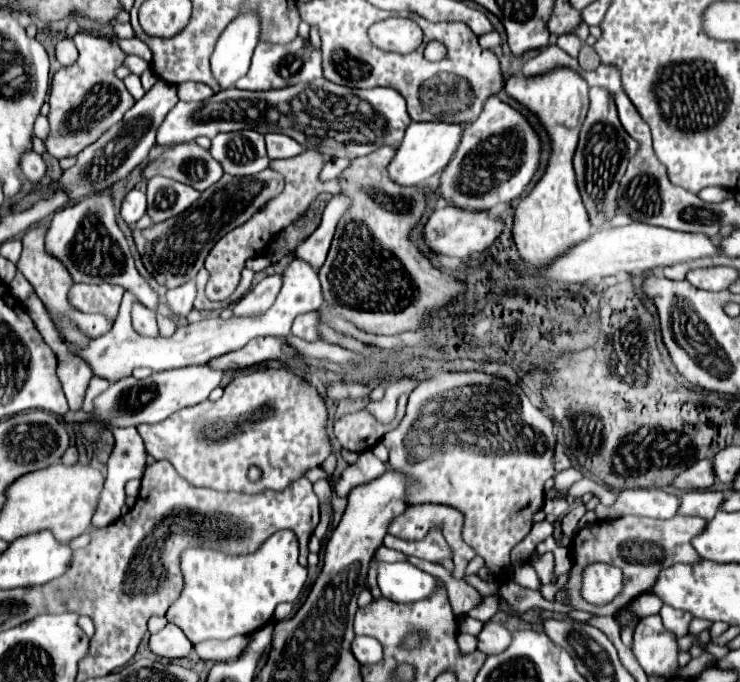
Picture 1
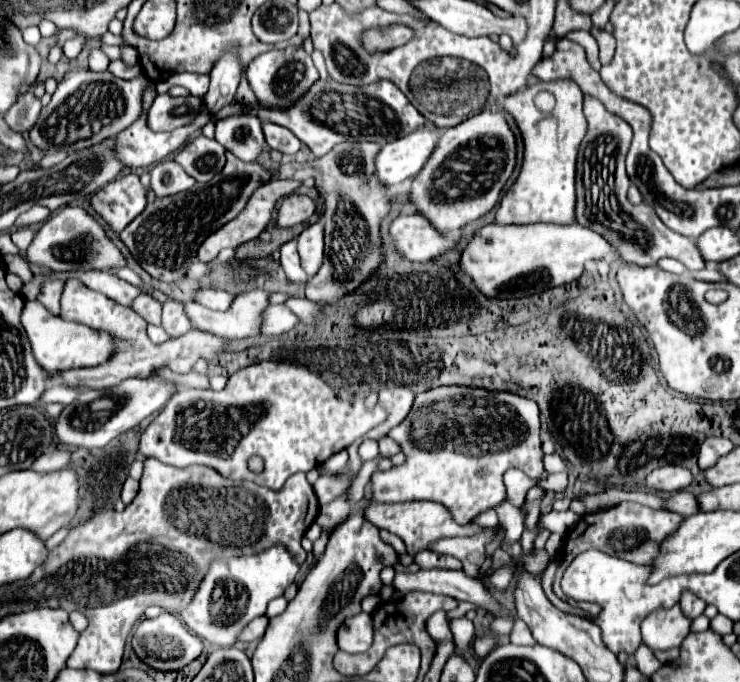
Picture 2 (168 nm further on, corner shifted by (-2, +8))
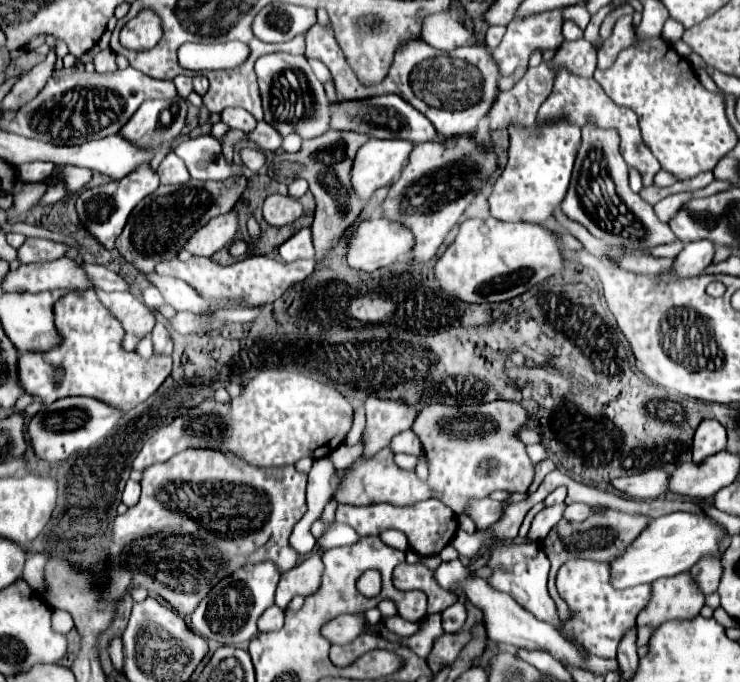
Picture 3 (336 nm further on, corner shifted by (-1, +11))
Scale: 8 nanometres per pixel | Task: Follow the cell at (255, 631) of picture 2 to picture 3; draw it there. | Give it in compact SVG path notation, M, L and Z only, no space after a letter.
M277 605L269 607L257 621L257 627L259 631L277 631L283 627L283 609L279 609Z

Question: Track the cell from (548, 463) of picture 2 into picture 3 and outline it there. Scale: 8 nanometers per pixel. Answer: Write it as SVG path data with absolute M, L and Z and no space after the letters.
M527 445L527 455L533 463L541 463L549 457L549 451L543 445Z

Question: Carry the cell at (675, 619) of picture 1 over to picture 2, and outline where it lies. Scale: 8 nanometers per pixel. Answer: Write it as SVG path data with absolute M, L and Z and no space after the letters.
M686 590L682 592L682 598L680 598L680 606L682 606L682 612L688 616L688 618L696 618L704 612L706 608L706 602L702 598L698 598L694 592Z

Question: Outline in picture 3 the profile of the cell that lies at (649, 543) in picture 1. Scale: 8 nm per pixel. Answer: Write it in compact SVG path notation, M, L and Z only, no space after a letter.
M607 509L601 513L593 513L591 517L587 517L583 523L569 523L565 519L561 519L551 533L545 537L543 541L543 549L547 559L551 561L551 571L549 571L549 593L553 597L553 601L557 603L557 611L559 617L563 621L571 619L571 611L565 605L563 599L559 599L557 589L555 589L555 575L559 571L559 567L569 561L571 557L591 557L595 561L611 561L613 557L621 557L621 553L625 553L627 545L631 545L641 531L645 529L645 525L649 525L651 517L641 515L641 513L623 513L623 511L615 511L615 509Z

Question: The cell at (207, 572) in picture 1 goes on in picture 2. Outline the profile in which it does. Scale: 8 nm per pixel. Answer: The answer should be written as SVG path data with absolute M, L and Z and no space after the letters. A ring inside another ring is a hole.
M280 544L254 556L216 560L202 580L194 600L180 612L180 618L196 636L216 646L234 646L248 622L266 614L268 602L282 596L296 580L298 570L300 566L294 564L290 552ZM214 590L218 590L218 596L214 596Z

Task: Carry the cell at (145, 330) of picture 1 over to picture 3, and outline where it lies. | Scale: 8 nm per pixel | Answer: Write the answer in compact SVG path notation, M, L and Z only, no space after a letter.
M61 257L51 263L21 263L17 271L9 271L1 285L5 291L19 293L39 293L47 289L95 289L83 263L69 257Z

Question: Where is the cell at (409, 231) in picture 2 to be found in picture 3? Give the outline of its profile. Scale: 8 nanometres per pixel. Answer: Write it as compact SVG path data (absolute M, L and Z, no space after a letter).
M385 217L359 223L355 233L349 237L349 241L351 243L349 243L347 261L351 267L361 269L361 271L375 271L399 261L409 261L409 257L413 255L413 245L415 245L413 233L409 233L405 225L401 225L399 221L389 221Z

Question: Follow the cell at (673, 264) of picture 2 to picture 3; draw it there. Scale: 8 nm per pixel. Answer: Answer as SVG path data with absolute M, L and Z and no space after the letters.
M671 243L671 245L659 245L651 251L653 257L677 257L677 253L681 253L683 249L683 243Z

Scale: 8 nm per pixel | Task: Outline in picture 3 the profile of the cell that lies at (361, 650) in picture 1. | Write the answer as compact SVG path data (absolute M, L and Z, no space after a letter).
M345 613L345 615L339 615L333 621L329 621L321 631L335 645L349 645L359 635L365 633L365 627L367 627L365 615L361 615L361 613Z

